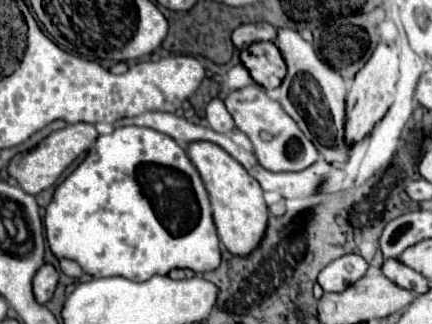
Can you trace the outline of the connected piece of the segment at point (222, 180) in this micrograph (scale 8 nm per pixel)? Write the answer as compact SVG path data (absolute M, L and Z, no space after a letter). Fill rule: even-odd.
M196 141L188 147L188 157L196 165L212 203L214 223L218 237L232 255L250 255L256 249L256 243L264 237L264 227L268 227L268 205L262 197L262 187L232 159L222 147L216 147L208 141Z

